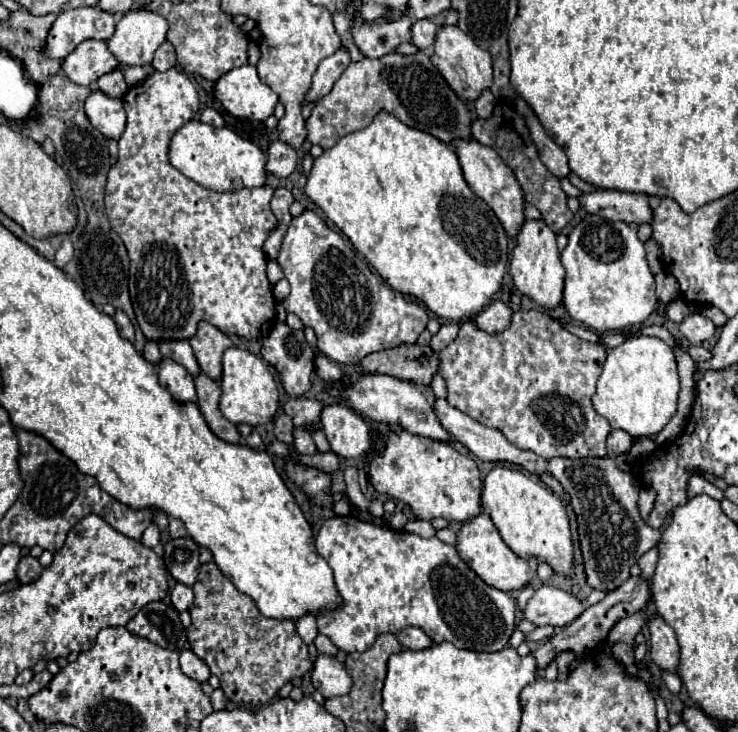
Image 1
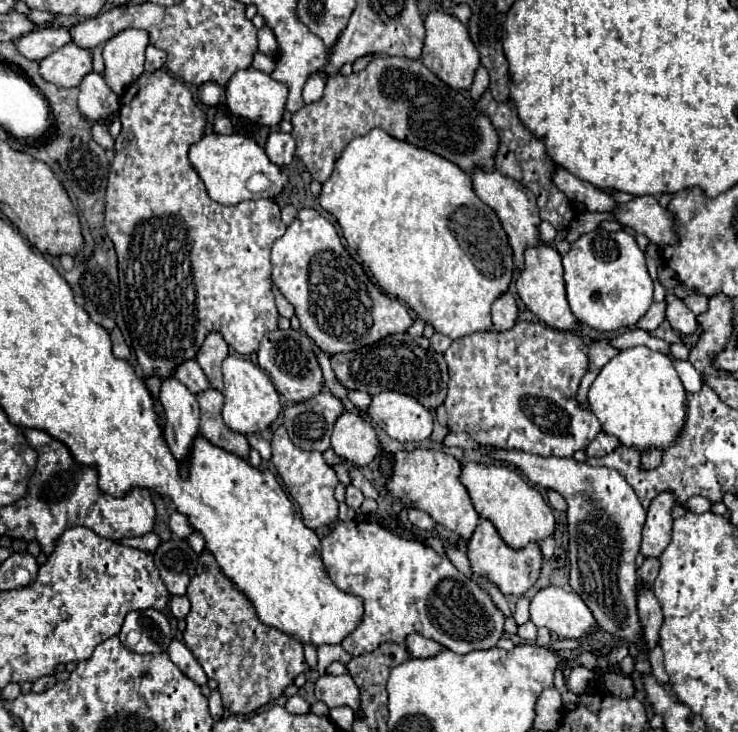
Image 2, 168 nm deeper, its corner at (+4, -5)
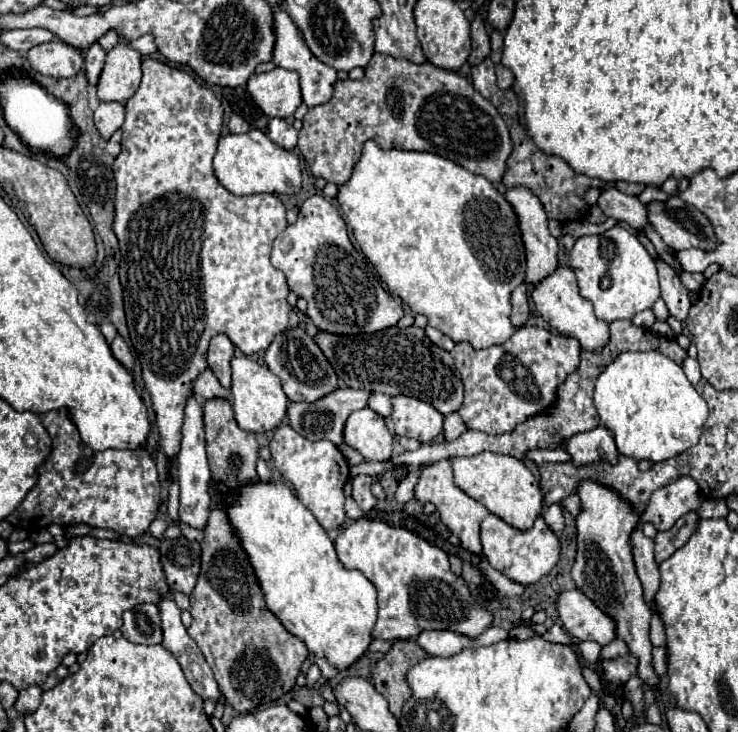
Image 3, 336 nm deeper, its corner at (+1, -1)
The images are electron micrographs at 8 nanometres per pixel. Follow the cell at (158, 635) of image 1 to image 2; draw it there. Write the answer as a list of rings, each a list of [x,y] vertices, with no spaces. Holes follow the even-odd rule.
[[[156,609],[132,611],[126,615],[122,631],[118,633],[124,645],[126,645],[126,635],[130,631],[138,631],[142,635],[142,639],[134,647],[136,653],[164,653],[168,651],[168,645],[174,639],[168,617]]]

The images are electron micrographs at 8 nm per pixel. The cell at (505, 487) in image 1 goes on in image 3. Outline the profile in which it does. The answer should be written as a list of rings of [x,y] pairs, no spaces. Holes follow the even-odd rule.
[[[479,453],[473,457],[453,457],[453,477],[455,485],[465,491],[475,501],[483,503],[493,515],[507,521],[517,529],[531,529],[533,521],[543,513],[543,497],[539,491],[539,481],[525,467],[523,461],[501,455],[501,453]]]

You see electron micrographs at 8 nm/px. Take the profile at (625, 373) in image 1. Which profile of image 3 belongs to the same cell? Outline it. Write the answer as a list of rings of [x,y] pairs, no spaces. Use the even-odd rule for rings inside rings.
[[[659,351],[621,353],[595,383],[595,407],[601,423],[613,431],[617,449],[635,461],[667,461],[693,447],[707,421],[705,399],[685,377],[681,365]]]

